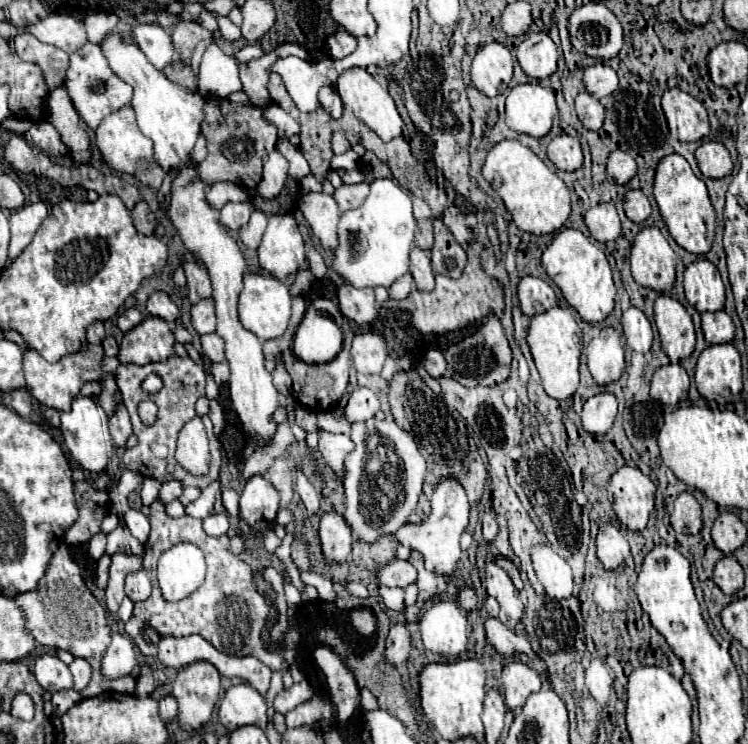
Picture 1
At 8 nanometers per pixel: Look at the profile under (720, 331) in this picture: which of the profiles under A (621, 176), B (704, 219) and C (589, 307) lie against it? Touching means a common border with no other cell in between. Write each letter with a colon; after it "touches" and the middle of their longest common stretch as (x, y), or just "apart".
A: apart
B: apart
C: apart

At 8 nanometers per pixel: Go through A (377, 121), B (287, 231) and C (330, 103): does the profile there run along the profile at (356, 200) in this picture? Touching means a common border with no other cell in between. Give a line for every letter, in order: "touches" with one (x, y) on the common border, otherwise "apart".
A: apart
B: apart
C: apart

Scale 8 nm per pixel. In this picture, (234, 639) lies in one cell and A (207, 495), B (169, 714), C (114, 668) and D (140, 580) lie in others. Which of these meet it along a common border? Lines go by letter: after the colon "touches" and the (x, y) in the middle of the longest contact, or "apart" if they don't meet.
A: touches (193, 516)
B: apart
C: touches (132, 641)
D: touches (151, 586)

